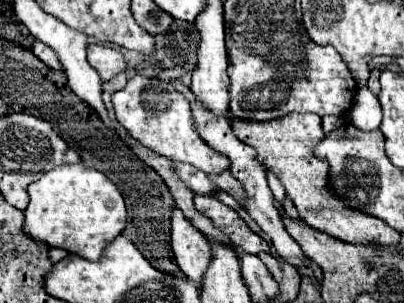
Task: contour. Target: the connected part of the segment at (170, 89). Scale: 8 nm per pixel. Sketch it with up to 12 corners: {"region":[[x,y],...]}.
{"region":[[135,74],[113,94],[119,124],[205,174],[229,158],[205,144],[189,100]]}

